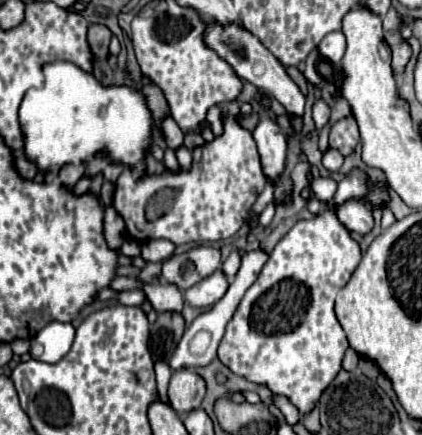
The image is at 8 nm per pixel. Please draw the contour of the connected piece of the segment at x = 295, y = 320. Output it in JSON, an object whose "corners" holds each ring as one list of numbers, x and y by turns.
{"corners":[[352,170,338,184,336,196,322,206,318,216,294,224,294,228,270,252,270,258,264,264,258,280,250,286,250,290,242,298,242,304,238,306,238,312,228,322,226,334,218,348,218,358,224,366,228,366,234,374,254,384,266,386,274,396,288,398,298,408,300,416,306,416,308,412,314,410,322,392,338,376,344,352,348,348,346,334,334,316,334,298,338,290,344,288,346,282,350,280,352,272,356,270,362,258,362,252,360,246,356,246,356,240,350,238,350,232,336,220,332,208,346,200,361,197,366,197,373,206,383,204,383,207,386,207,390,199,386,185,378,186,362,170]]}

